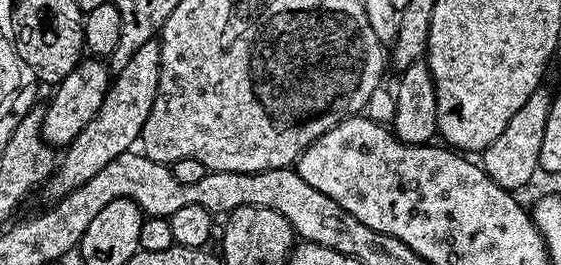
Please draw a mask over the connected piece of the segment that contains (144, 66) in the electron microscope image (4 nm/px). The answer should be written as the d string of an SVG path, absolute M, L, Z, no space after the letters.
M157 38L149 39L136 53L132 53L132 61L124 65L113 76L108 93L100 105L98 115L80 129L80 133L65 148L63 157L56 170L45 184L44 191L51 195L51 200L63 199L70 191L74 191L84 181L96 177L108 161L120 157L131 150L139 142L144 121L148 121L148 113L152 113L152 105L156 101L156 93L160 85L160 42Z

